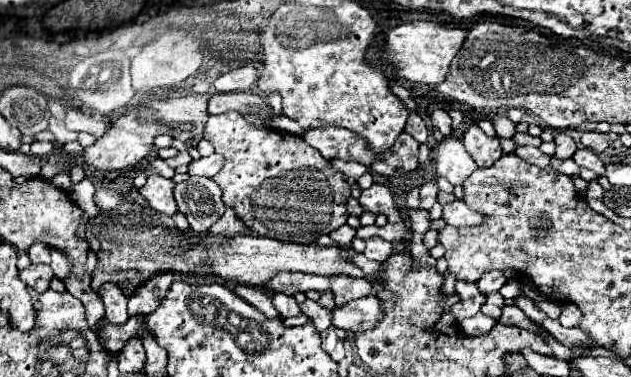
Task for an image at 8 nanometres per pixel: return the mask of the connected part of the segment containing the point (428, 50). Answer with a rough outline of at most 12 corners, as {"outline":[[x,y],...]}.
{"outline":[[433,21],[385,35],[379,61],[413,83],[443,83],[467,37]]}

